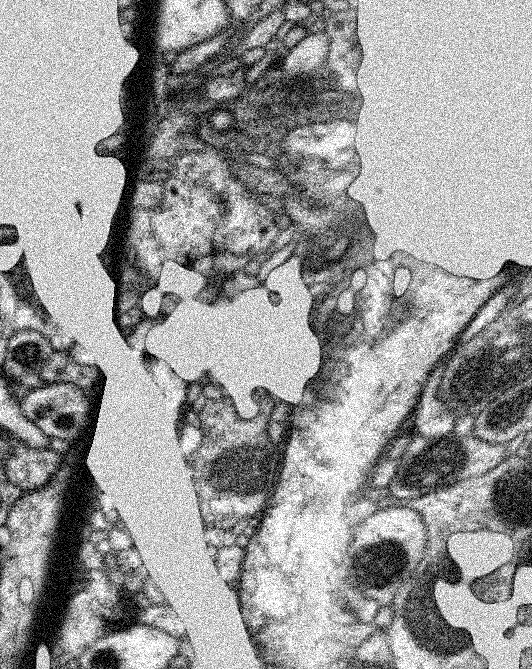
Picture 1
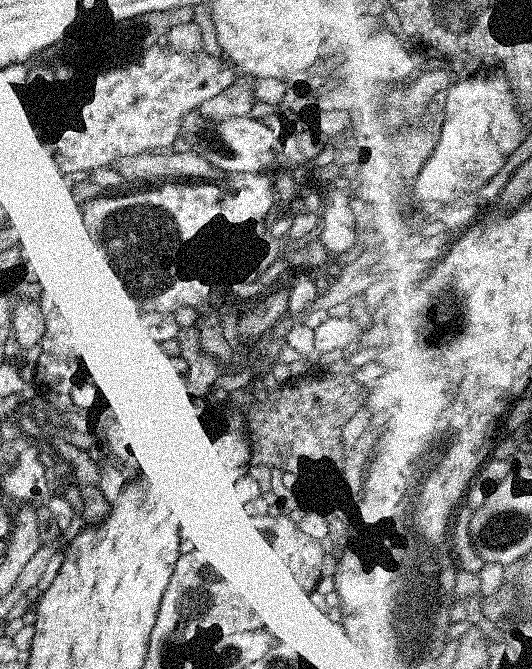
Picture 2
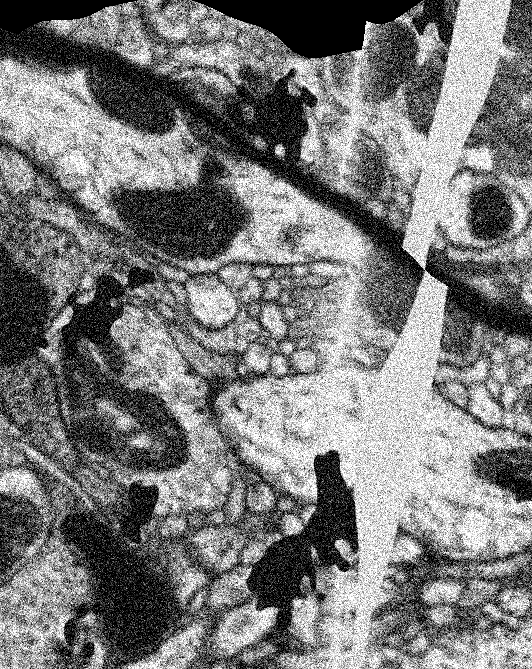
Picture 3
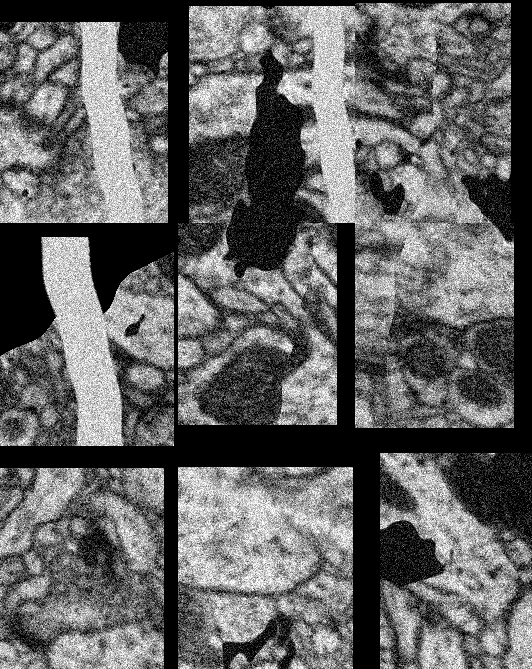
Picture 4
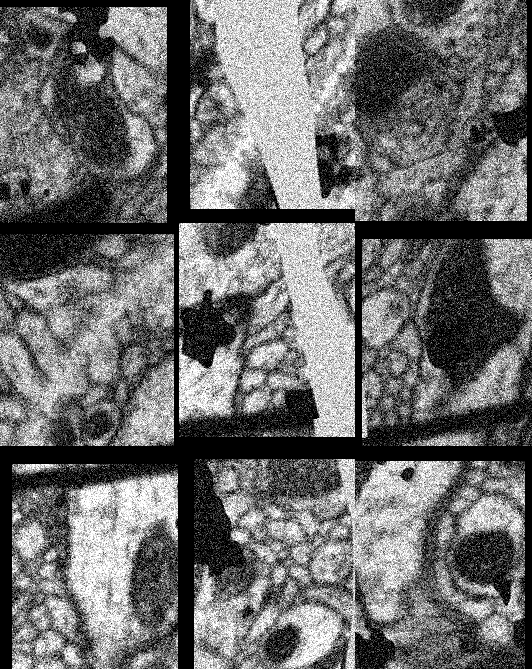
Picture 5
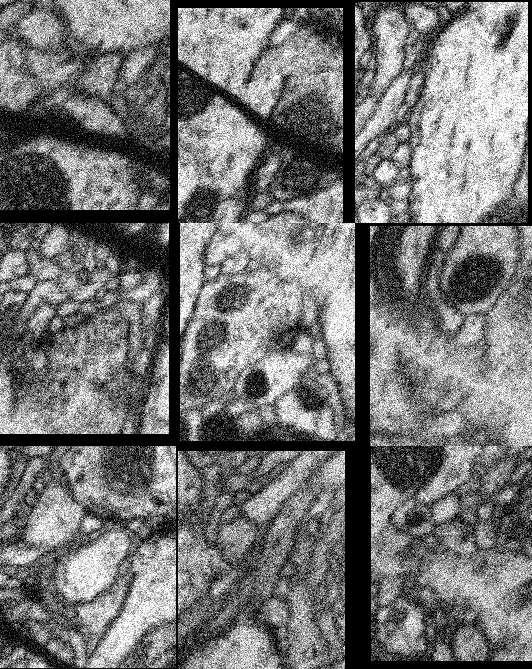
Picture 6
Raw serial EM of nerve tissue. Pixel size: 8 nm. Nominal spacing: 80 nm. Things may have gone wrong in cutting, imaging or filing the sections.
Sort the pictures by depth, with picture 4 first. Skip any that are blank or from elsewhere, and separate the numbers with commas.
4, 2, 6, 1, 5, 3

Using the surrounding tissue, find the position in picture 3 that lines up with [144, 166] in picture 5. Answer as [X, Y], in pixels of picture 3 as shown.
[48, 478]

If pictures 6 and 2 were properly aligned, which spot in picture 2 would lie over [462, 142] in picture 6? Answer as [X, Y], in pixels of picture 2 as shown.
[94, 610]

